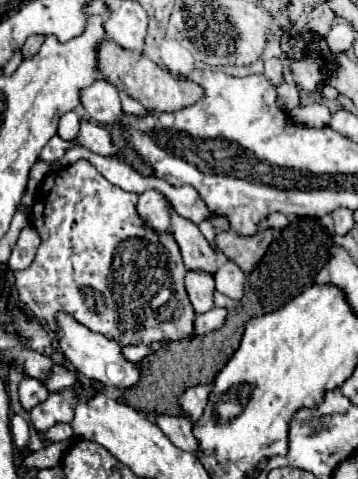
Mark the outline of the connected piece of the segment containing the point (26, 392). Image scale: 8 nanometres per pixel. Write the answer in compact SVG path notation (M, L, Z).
M25 378L25 380L19 384L19 402L21 402L21 406L23 406L25 410L31 410L33 406L41 404L47 396L49 396L47 388L45 388L41 382L33 380L33 378Z

